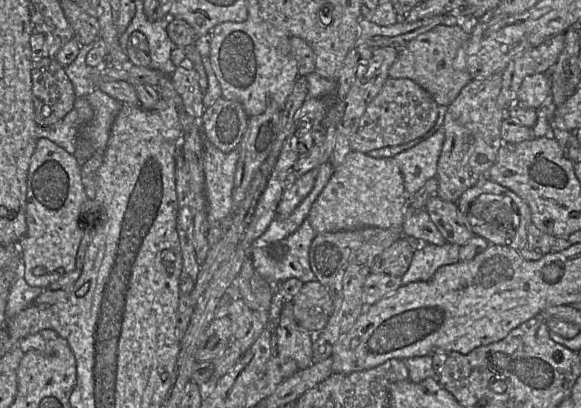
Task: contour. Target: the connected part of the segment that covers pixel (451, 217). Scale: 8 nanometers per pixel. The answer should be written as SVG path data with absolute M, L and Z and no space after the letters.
M434 195L427 200L425 209L446 242L463 246L474 237L463 224L462 213L455 203Z

